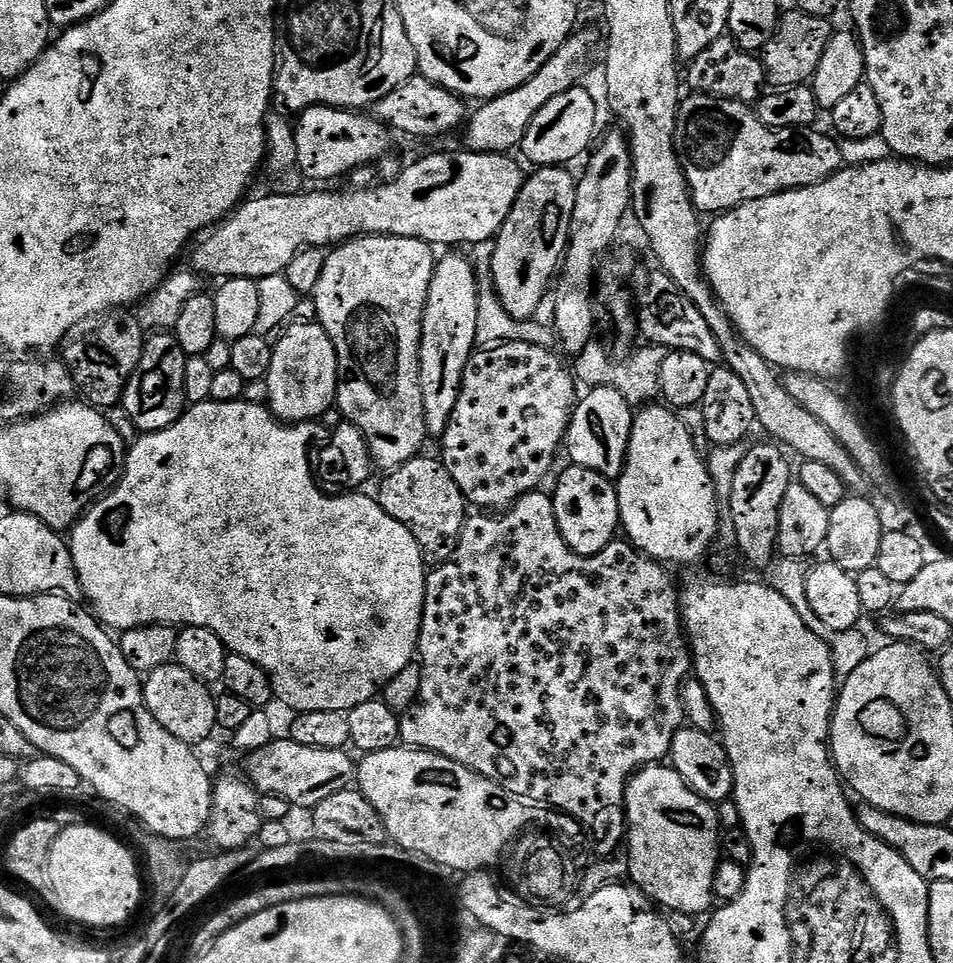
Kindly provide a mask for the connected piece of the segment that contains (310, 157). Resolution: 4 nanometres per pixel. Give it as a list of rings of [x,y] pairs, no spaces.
[[[316,105],[304,109],[297,120],[294,130],[298,164],[307,181],[324,182],[348,176],[357,168],[375,165],[391,153],[391,131],[373,115]]]

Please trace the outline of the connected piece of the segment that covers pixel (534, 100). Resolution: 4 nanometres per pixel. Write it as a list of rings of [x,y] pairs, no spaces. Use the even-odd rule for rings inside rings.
[[[573,31],[568,40],[552,57],[547,60],[522,86],[510,90],[506,94],[496,96],[493,100],[485,100],[479,105],[476,113],[469,115],[466,120],[468,128],[467,147],[473,152],[511,153],[519,149],[522,138],[526,134],[526,126],[530,126],[530,118],[550,102],[550,98],[558,98],[558,94],[566,94],[566,90],[577,87],[588,66],[588,59],[596,48],[596,36],[592,32]]]

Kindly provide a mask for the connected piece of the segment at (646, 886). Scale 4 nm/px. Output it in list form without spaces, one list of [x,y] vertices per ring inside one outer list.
[[[649,766],[639,769],[628,781],[628,793],[624,795],[624,810],[628,872],[633,880],[631,883],[653,905],[661,909],[669,908],[670,911],[681,912],[684,916],[696,916],[704,911],[707,913],[714,904],[712,883],[716,865],[722,859],[722,829],[720,821],[716,819],[715,807],[697,792],[690,790],[688,783],[670,766]]]

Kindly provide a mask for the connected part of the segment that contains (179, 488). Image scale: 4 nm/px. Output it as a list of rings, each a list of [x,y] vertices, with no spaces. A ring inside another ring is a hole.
[[[251,398],[234,402],[207,400],[205,404],[193,404],[178,422],[174,422],[174,426],[141,435],[140,441],[127,449],[124,472],[116,487],[95,501],[70,529],[70,547],[80,592],[89,600],[87,603],[91,611],[105,629],[116,628],[125,632],[143,624],[209,628],[218,634],[229,653],[250,658],[250,662],[258,662],[258,666],[266,670],[272,683],[273,697],[281,700],[286,707],[293,708],[293,713],[334,710],[347,714],[354,706],[377,699],[383,693],[386,682],[417,659],[426,590],[422,550],[418,550],[414,534],[382,510],[379,499],[372,497],[371,500],[360,492],[323,496],[304,453],[309,425],[283,423],[272,415],[271,408],[260,404],[255,404]]]

